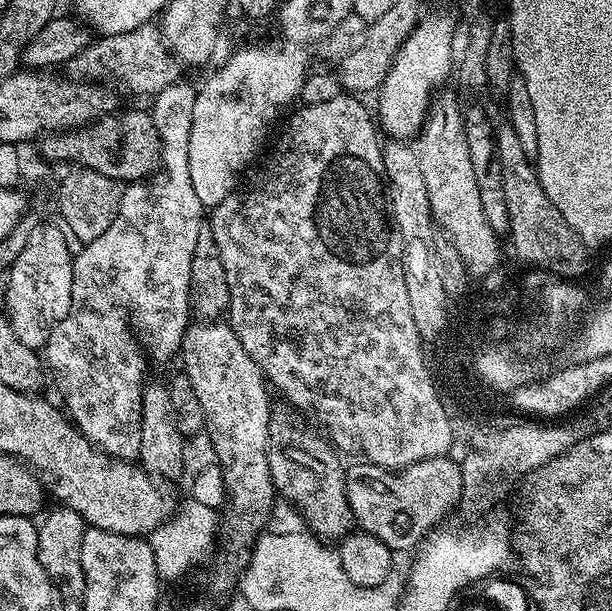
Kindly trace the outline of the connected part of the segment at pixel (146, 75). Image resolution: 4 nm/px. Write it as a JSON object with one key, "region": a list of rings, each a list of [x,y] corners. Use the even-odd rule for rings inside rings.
{"region":[[[155,22],[142,24],[137,26],[137,30],[129,30],[125,34],[92,39],[87,48],[65,66],[66,75],[80,82],[103,82],[108,76],[116,80],[125,91],[147,98],[154,98],[163,88],[179,82],[179,69],[179,60],[172,55],[162,27]]]}

